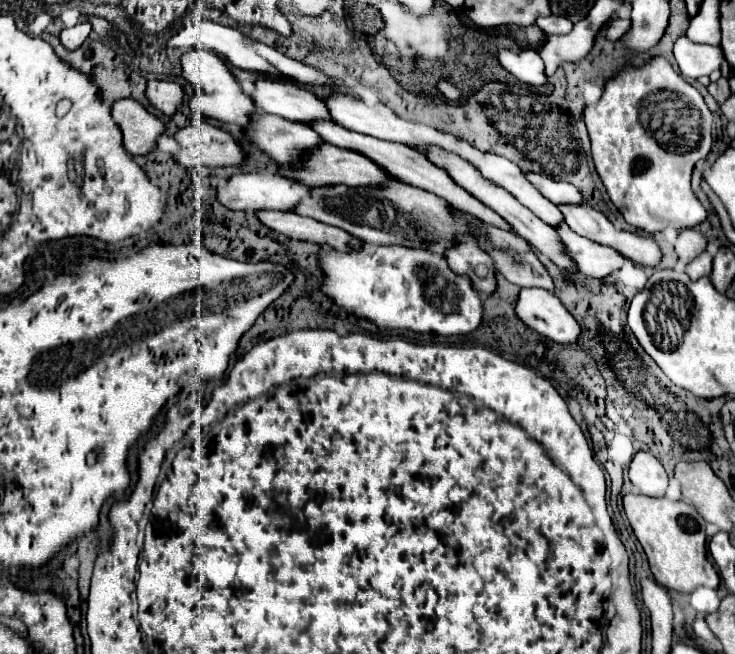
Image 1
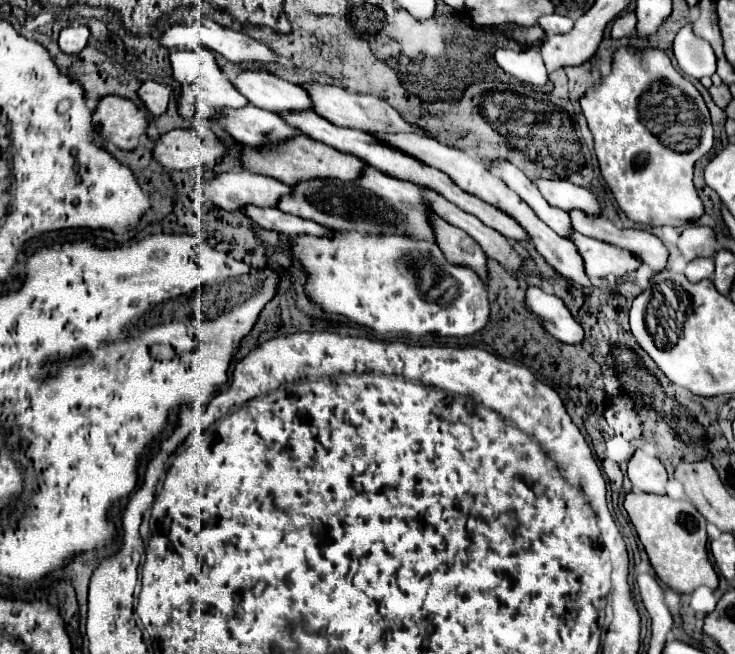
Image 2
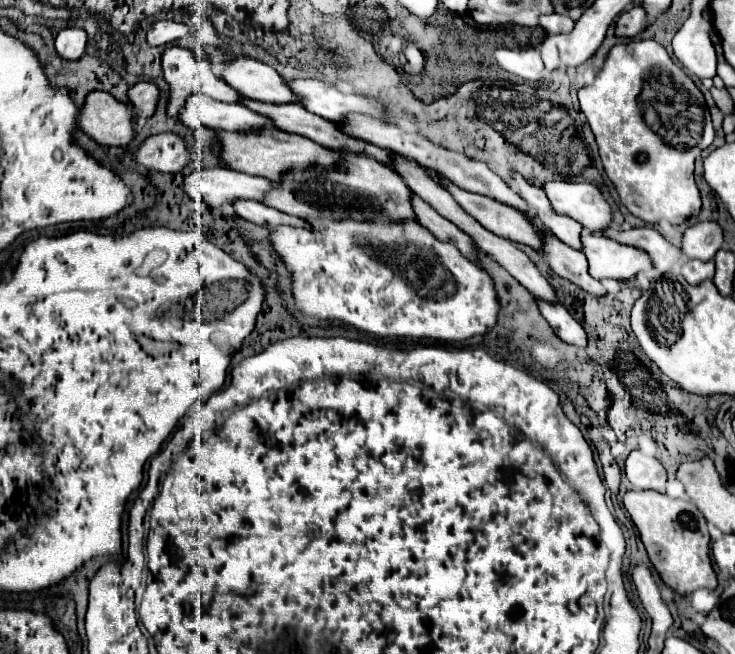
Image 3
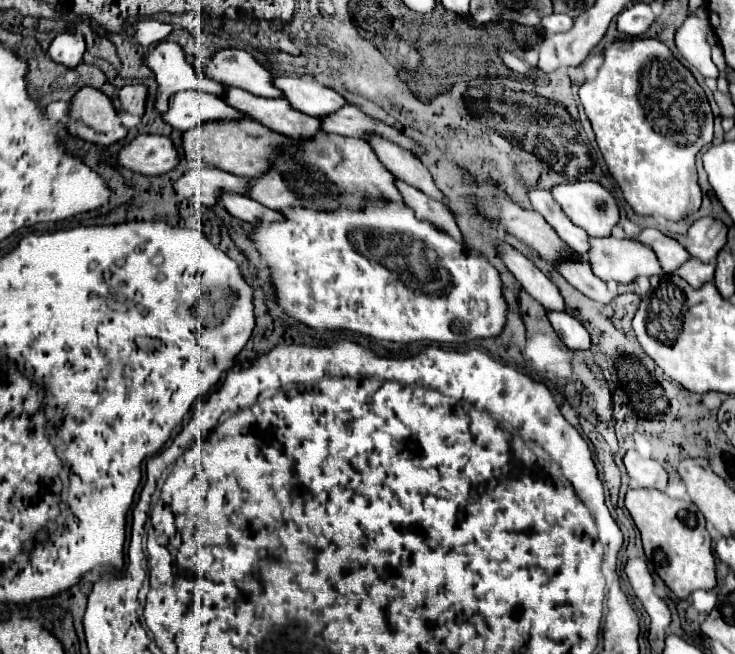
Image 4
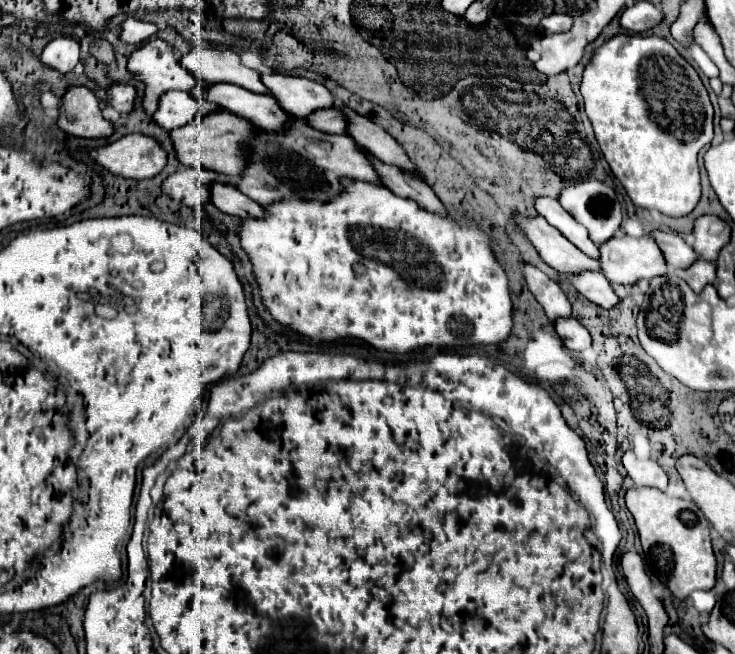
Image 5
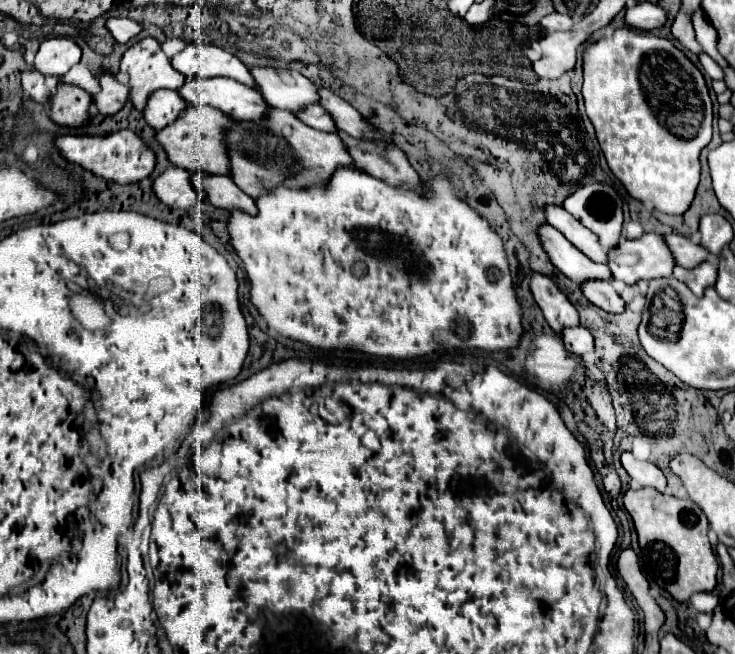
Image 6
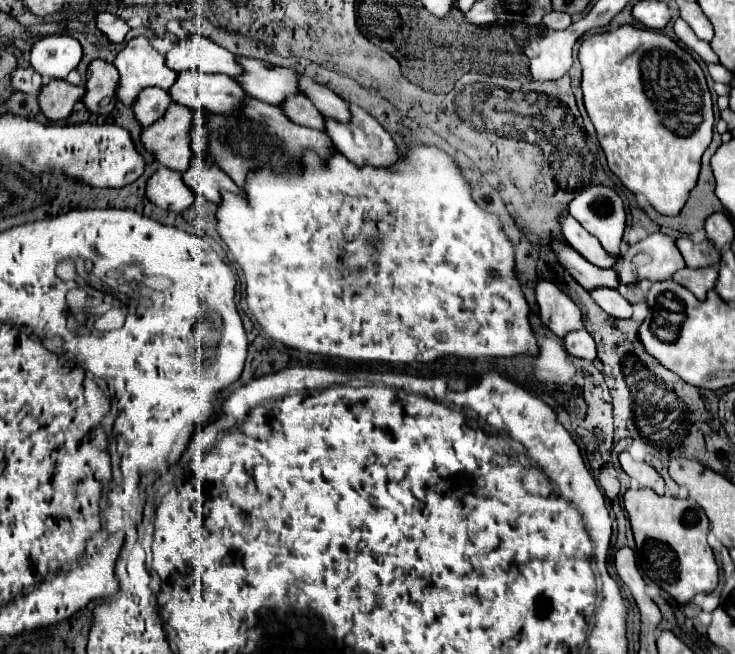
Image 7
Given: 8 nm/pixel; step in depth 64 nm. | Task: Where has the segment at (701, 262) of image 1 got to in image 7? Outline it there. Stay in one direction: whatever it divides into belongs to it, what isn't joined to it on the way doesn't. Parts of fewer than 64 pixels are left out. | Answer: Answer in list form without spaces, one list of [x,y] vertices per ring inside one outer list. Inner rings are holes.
[[[706,266],[706,268],[696,268],[696,270],[682,268],[672,278],[678,284],[682,284],[684,288],[692,290],[696,298],[704,300],[706,298],[706,292],[714,288],[716,276],[718,276],[718,266]]]

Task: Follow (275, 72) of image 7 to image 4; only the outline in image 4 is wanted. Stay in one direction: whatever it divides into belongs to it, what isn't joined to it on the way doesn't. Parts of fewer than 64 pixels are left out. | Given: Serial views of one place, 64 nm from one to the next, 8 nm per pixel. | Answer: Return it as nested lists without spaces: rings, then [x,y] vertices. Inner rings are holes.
[[[276,76],[276,88],[284,92],[284,98],[292,104],[292,108],[316,118],[328,116],[346,104],[346,100],[338,92],[320,86],[314,78],[308,76]]]

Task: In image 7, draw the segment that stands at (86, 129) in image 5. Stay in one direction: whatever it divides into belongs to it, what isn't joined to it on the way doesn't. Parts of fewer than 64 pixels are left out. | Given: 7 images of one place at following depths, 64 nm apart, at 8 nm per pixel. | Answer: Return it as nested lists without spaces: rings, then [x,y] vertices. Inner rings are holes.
[[[52,80],[50,84],[40,88],[38,94],[38,104],[42,114],[56,122],[62,118],[68,118],[74,110],[74,104],[80,102],[84,96],[84,88],[82,86],[74,86],[66,80]]]

